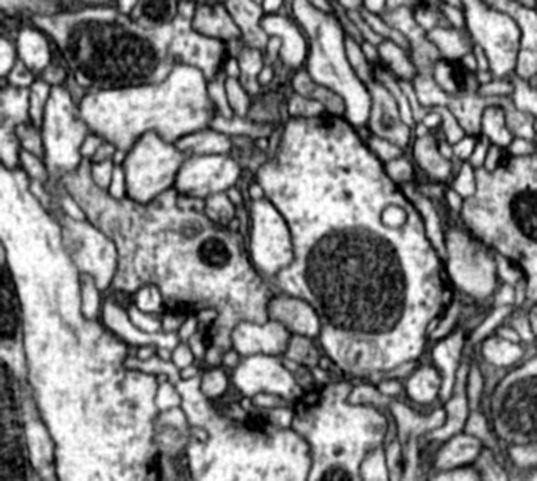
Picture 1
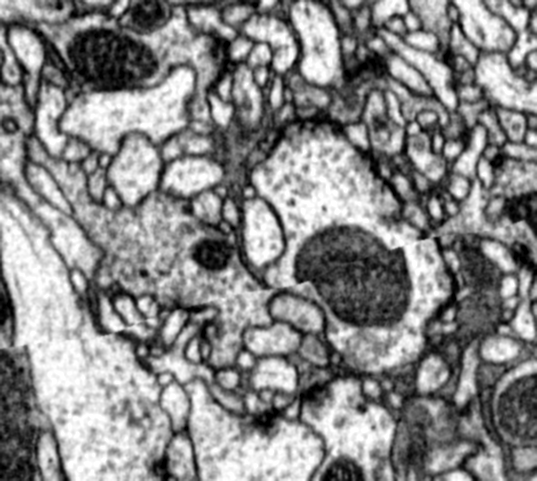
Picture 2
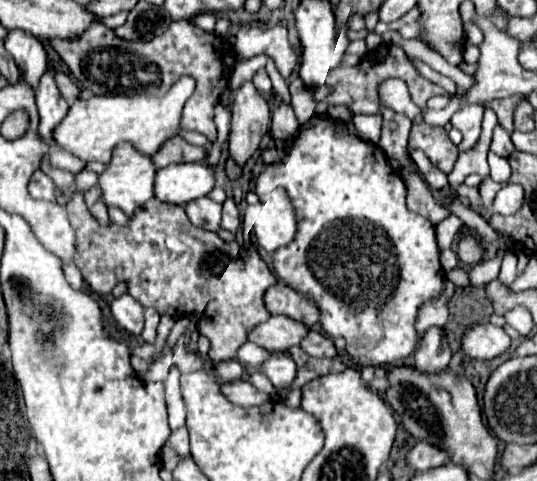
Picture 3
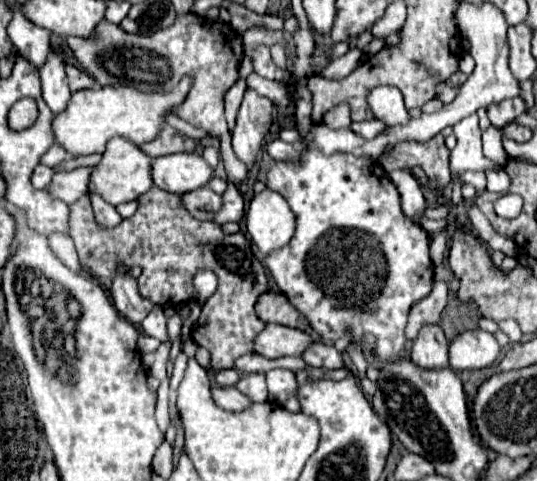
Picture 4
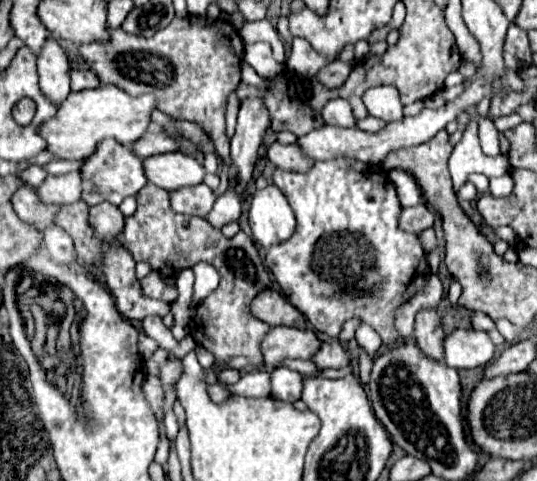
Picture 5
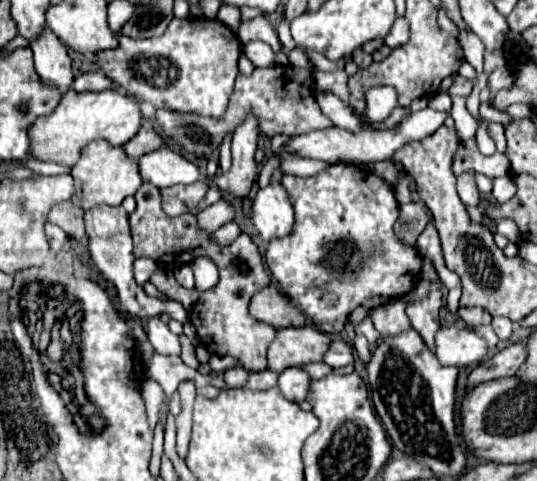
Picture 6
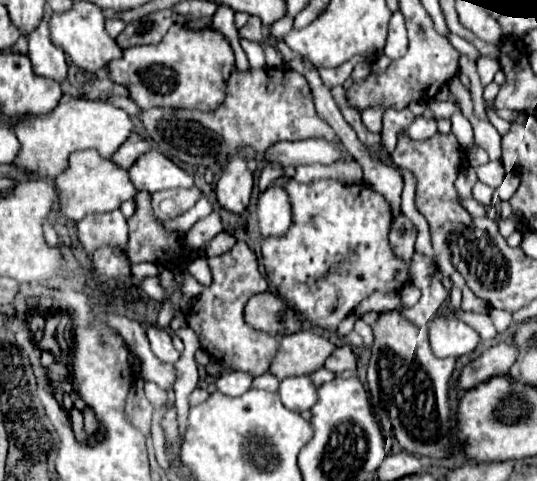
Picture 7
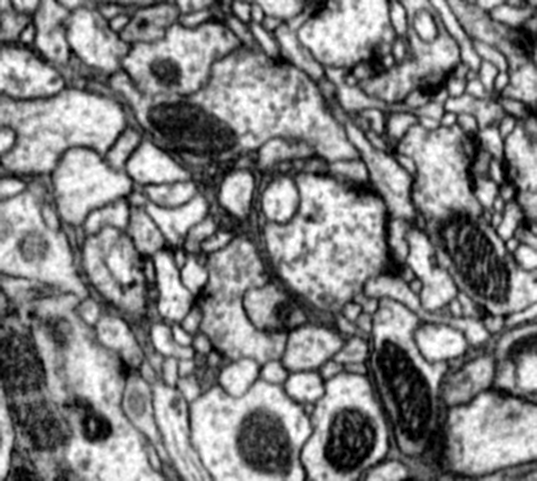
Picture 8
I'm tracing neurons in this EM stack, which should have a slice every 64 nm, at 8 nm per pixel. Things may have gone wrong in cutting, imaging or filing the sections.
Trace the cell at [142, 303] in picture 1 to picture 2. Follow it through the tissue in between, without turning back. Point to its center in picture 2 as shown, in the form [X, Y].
[147, 305]

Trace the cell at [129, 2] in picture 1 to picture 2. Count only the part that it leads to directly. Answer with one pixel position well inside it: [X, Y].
[116, 11]

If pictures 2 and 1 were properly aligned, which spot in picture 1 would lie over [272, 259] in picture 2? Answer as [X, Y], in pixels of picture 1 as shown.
[278, 258]

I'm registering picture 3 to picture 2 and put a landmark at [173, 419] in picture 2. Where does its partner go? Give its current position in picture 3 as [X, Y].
[172, 411]

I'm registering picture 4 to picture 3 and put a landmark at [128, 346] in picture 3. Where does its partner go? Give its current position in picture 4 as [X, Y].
[133, 337]

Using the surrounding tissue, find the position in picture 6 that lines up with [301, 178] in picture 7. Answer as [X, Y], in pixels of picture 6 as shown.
[304, 172]

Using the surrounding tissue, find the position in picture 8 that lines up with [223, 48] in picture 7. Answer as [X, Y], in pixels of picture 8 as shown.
[226, 42]

